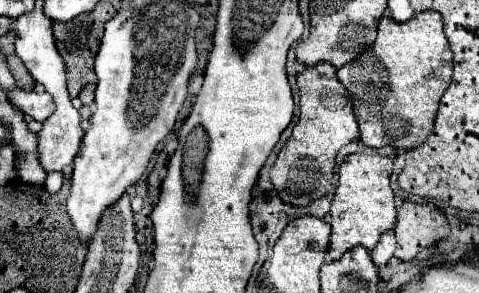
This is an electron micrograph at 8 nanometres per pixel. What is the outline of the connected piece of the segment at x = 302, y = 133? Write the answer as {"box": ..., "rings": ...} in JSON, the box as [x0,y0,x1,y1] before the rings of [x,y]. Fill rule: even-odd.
{"box":[270,62,358,206],"rings":[[[328,62],[306,66],[296,82],[300,88],[298,124],[278,152],[278,160],[270,170],[270,180],[284,202],[290,202],[292,206],[308,206],[326,196],[332,188],[334,158],[342,146],[358,138],[358,122],[354,118],[350,94],[336,78],[336,68]]]}

